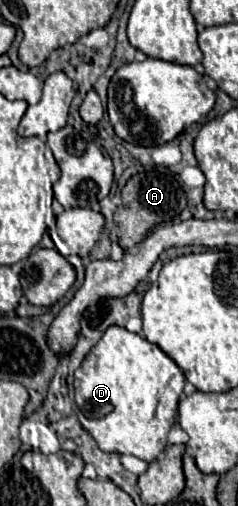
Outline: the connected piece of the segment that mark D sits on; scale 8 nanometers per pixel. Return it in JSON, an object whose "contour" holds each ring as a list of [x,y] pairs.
{"contour":[[[110,326],[96,346],[88,352],[80,368],[74,372],[74,392],[76,392],[76,416],[82,428],[96,440],[102,452],[130,454],[152,462],[166,446],[166,436],[172,424],[176,422],[178,400],[186,378],[180,366],[164,354],[156,344],[144,340],[138,334],[128,332],[120,326]]]}

